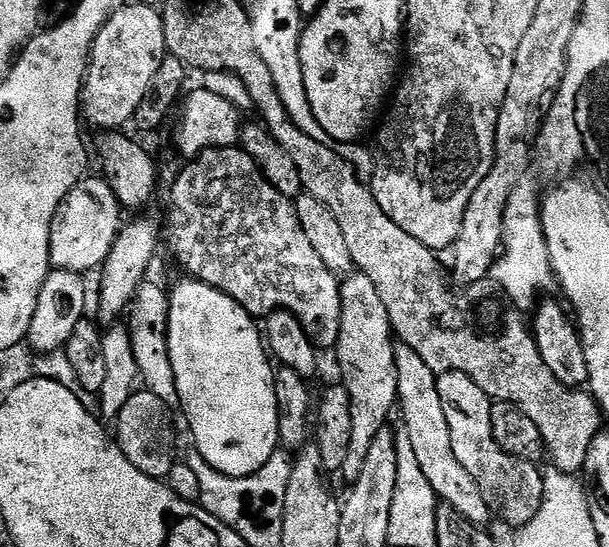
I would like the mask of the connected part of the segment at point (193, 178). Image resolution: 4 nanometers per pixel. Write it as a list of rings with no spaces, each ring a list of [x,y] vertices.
[[[241,146],[232,147],[213,147],[202,155],[197,156],[182,172],[178,175],[178,180],[174,183],[174,188],[170,191],[170,216],[166,219],[166,229],[164,225],[164,239],[170,242],[170,251],[174,254],[174,259],[186,270],[185,274],[191,279],[198,279],[201,283],[206,283],[212,289],[220,289],[232,301],[236,301],[249,315],[255,317],[265,317],[271,315],[273,311],[290,311],[301,321],[308,337],[313,341],[315,348],[322,347],[337,348],[338,338],[340,337],[340,313],[342,312],[342,288],[339,276],[334,275],[320,261],[316,249],[308,242],[308,236],[300,225],[300,217],[296,213],[291,196],[282,195],[266,180],[266,174],[258,168],[258,163],[250,156],[247,151],[242,150]]]

